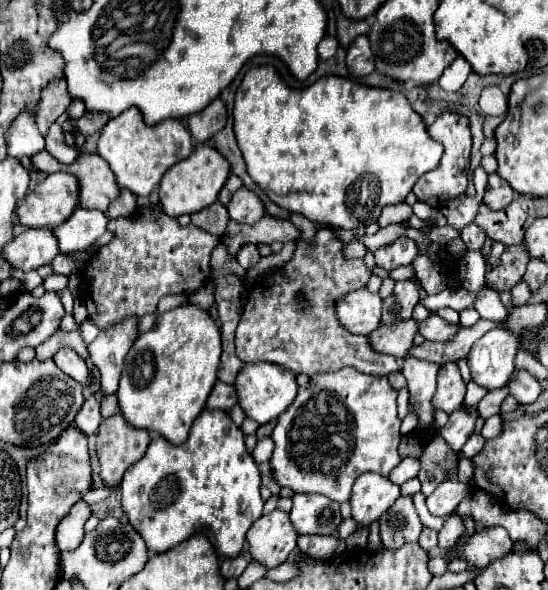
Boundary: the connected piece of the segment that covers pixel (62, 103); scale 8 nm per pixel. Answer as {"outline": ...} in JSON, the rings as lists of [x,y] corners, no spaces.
{"outline":[[[57,79],[53,81],[41,95],[41,103],[39,103],[39,117],[37,117],[37,127],[41,131],[41,135],[47,135],[47,129],[49,125],[61,115],[67,111],[71,103],[71,97],[69,97],[69,91],[67,91],[67,83],[65,79]]]}

